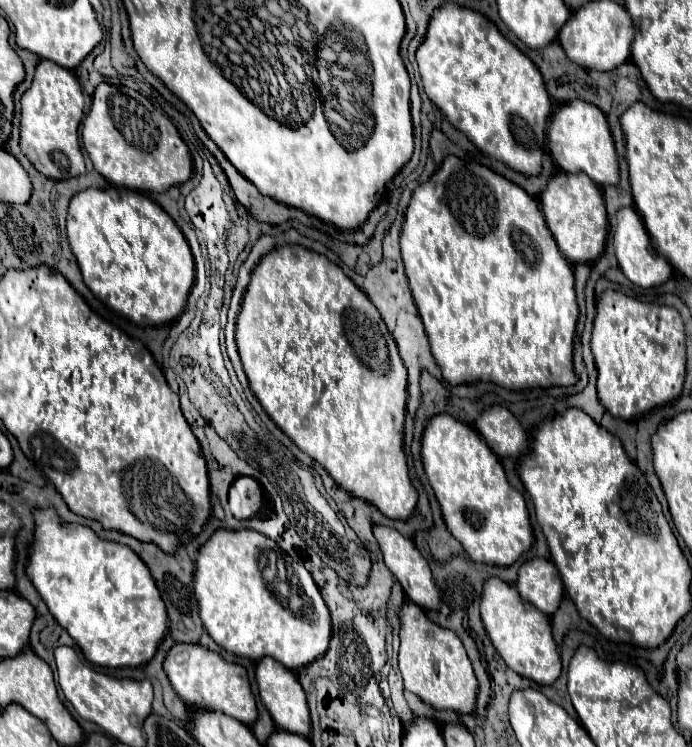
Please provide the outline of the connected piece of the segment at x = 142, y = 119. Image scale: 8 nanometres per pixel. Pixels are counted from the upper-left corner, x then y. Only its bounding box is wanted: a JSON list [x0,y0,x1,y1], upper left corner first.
[82,83,192,193]

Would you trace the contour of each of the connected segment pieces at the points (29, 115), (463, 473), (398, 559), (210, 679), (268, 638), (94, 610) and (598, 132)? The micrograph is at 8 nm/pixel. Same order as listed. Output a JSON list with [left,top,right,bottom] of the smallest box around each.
[[20,59,86,181],[420,415,534,565],[372,525,440,609],[164,643,258,725],[194,529,332,671],[26,507,168,667],[548,99,618,185]]

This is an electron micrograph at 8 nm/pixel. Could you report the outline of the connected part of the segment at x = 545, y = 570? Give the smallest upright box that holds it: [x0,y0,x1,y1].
[516,557,564,615]

